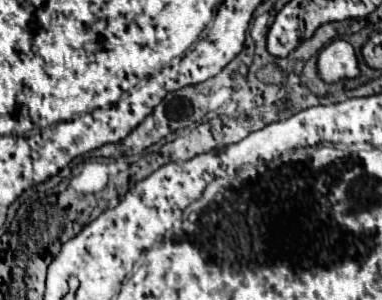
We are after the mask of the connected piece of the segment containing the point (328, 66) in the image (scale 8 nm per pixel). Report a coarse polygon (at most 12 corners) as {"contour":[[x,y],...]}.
{"contour":[[335,39],[319,53],[327,83],[359,75],[355,51]]}

